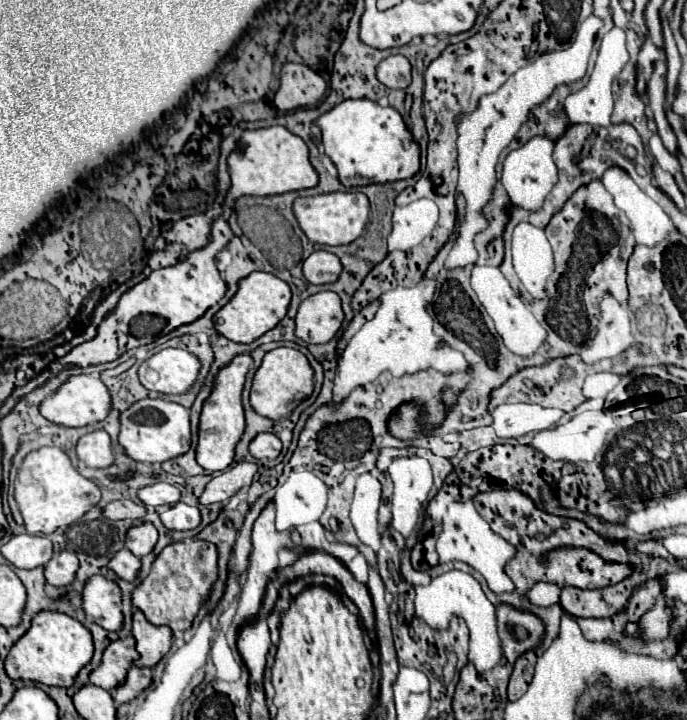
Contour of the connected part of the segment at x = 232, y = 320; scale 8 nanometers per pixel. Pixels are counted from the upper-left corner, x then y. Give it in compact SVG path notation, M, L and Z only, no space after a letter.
M252 272L238 282L238 290L230 298L230 302L214 314L214 328L232 342L250 344L284 318L288 304L290 304L290 288L284 280L268 272Z

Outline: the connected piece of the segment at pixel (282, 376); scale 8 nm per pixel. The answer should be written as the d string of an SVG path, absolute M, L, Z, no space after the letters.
M286 346L274 348L266 352L260 368L254 374L252 390L250 390L250 404L260 416L266 416L270 420L280 420L288 416L290 410L296 408L306 396L310 396L312 388L314 388L314 372L308 358L294 348L286 348Z

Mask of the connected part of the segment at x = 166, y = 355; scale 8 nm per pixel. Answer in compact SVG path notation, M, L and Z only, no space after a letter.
M164 348L140 364L138 376L146 390L182 394L194 384L198 370L200 362L190 352L180 348Z

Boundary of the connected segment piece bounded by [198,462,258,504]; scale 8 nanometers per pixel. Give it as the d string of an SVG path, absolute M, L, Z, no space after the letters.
M238 462L236 466L232 466L232 468L224 470L222 474L214 476L214 478L206 484L206 488L204 488L202 496L198 498L198 502L200 502L200 504L214 504L214 502L224 502L224 500L228 500L228 498L234 496L240 488L250 486L256 470L258 470L258 466L252 464L252 462Z

